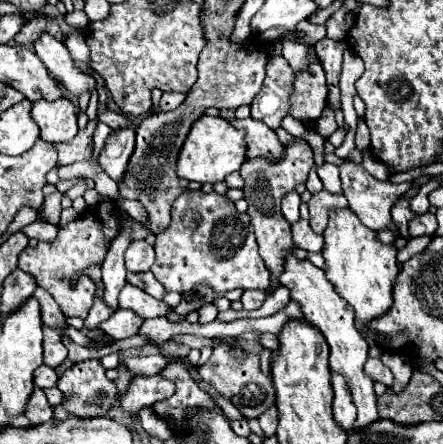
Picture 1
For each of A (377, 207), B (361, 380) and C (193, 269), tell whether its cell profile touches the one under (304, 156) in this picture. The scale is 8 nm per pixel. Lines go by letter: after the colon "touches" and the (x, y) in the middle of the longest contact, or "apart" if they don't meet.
A: apart
B: touches (283, 267)
C: touches (258, 249)

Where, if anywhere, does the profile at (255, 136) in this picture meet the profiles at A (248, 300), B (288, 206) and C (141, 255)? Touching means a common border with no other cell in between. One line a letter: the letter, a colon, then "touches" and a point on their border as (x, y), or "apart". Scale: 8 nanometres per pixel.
A: apart
B: apart
C: apart

